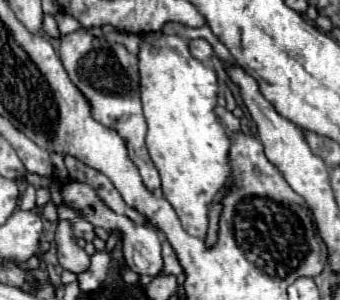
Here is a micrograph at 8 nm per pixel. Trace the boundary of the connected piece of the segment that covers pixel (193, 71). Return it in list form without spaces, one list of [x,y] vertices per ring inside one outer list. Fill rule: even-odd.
[[[142,35],[140,97],[148,123],[146,149],[162,177],[162,193],[174,207],[182,227],[192,237],[206,237],[208,211],[230,177],[232,139],[214,113],[218,97],[216,73],[192,57],[188,41],[176,35]]]

